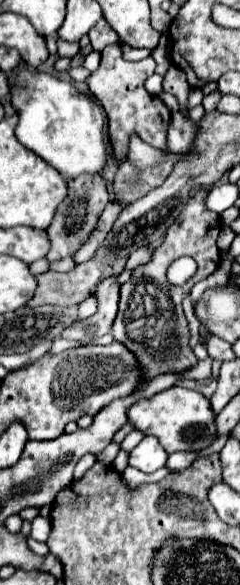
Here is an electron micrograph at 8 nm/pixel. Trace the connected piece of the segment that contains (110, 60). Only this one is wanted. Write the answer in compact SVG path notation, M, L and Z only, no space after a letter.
M114 43L102 51L100 69L86 79L88 89L96 95L108 115L108 133L118 161L122 161L122 153L126 153L126 141L130 133L138 133L142 141L158 149L162 149L166 143L166 129L172 113L160 97L150 95L144 89L144 81L155 73L155 67L156 63L151 56L137 62L126 61L122 57L122 43Z

